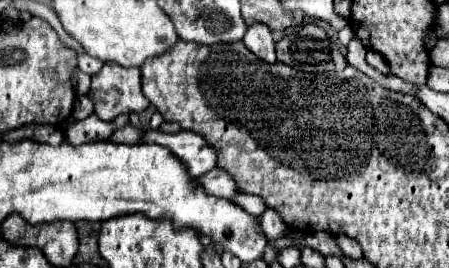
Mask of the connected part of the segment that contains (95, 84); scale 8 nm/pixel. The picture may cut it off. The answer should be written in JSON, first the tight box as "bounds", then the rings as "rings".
{"bounds":[88,63,150,121],"rings":[[[106,63],[98,75],[92,77],[88,97],[94,101],[94,113],[102,121],[112,121],[120,113],[144,111],[150,101],[142,93],[140,69]]]}

